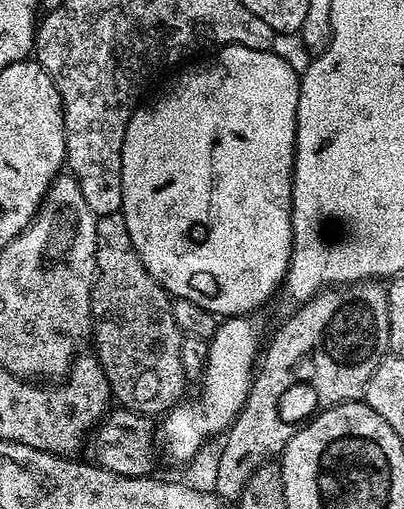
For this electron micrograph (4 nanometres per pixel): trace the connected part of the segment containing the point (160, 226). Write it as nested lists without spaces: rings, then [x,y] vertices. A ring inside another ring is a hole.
[[[223,46],[216,51],[217,54],[210,62],[205,62],[202,66],[193,66],[190,70],[182,72],[178,78],[173,78],[157,95],[153,102],[146,101],[138,105],[137,109],[129,117],[127,124],[127,136],[123,140],[123,204],[119,211],[127,220],[127,232],[131,232],[131,244],[135,244],[135,252],[139,252],[139,260],[143,260],[143,268],[151,272],[153,279],[157,281],[173,298],[191,300],[191,304],[199,304],[199,308],[207,308],[207,312],[216,314],[222,319],[240,318],[252,315],[252,310],[257,310],[276,290],[282,289],[285,281],[285,273],[289,271],[289,261],[293,251],[293,152],[297,148],[297,109],[299,108],[299,92],[301,91],[301,79],[298,71],[293,71],[293,66],[285,58],[280,58],[273,50],[256,50],[255,48],[243,48],[242,46]]]

